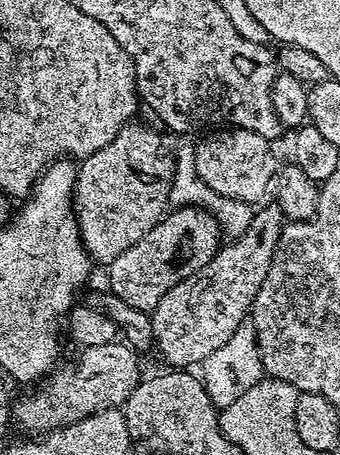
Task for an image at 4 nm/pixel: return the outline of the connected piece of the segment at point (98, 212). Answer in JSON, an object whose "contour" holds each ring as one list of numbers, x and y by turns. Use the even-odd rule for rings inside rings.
{"contour":[[140,122,127,124,114,138,114,142,106,142,102,150,83,157,76,169,76,186,74,189,74,211,76,224,80,227,80,241,89,257,101,266,112,263,122,250,130,250,134,242,142,242,150,230,162,219,170,208,172,195,172,174,174,160,164,153,164,140,152,128,143,128]]}

